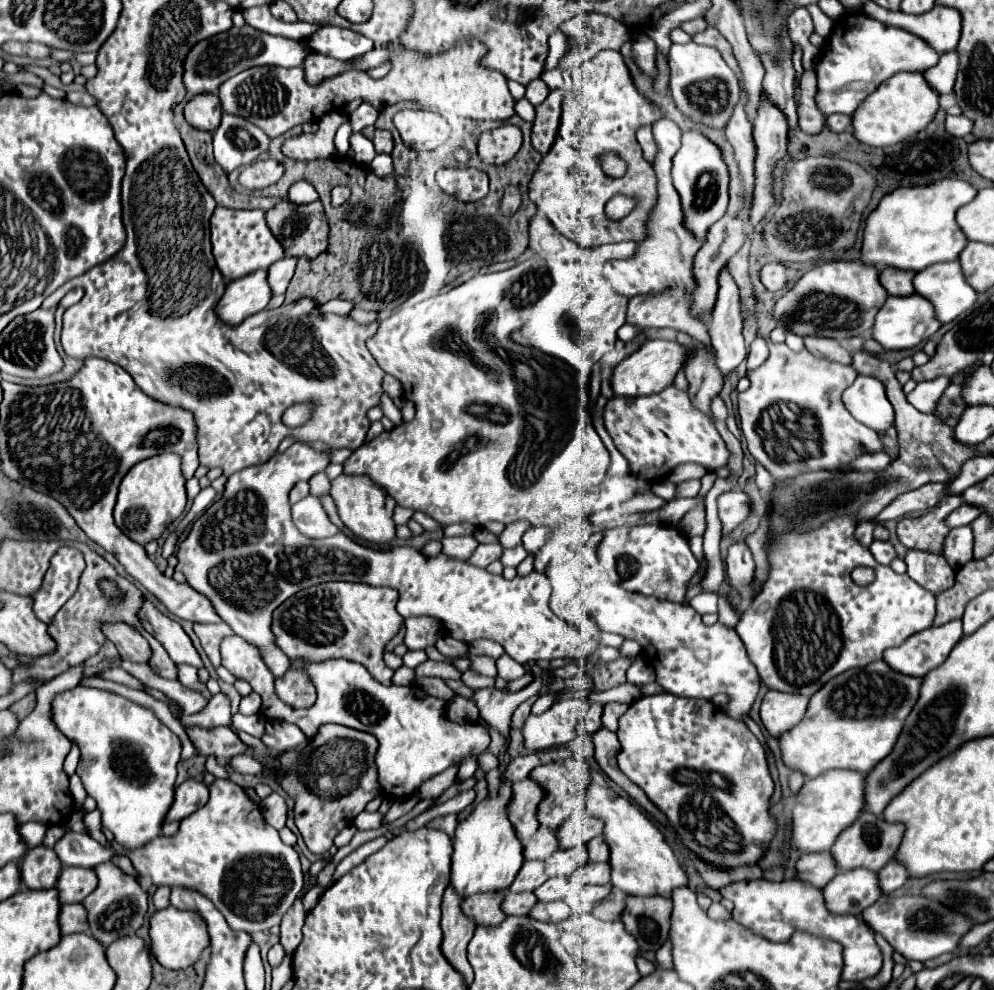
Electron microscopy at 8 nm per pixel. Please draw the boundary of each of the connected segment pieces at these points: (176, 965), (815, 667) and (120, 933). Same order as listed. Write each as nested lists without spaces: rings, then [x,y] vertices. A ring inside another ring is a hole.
[[[168,906],[164,910],[158,910],[150,918],[150,938],[152,938],[152,952],[156,960],[172,970],[182,970],[192,966],[204,948],[210,944],[210,936],[206,930],[206,922],[196,916],[196,912],[190,910],[178,910],[174,906]]]
[[[840,516],[820,530],[804,534],[792,532],[792,536],[784,536],[784,540],[778,540],[768,550],[770,576],[736,626],[736,634],[744,642],[750,662],[756,666],[768,690],[812,696],[834,676],[882,660],[886,648],[900,646],[912,634],[932,626],[936,598],[920,588],[910,576],[896,574],[890,566],[878,564],[872,552],[854,540],[854,530],[856,520],[852,516]],[[858,566],[874,570],[876,578],[868,586],[858,586],[850,578],[850,572]]]
[[[104,862],[94,868],[100,884],[98,888],[86,896],[84,906],[88,908],[88,922],[90,922],[90,934],[96,936],[104,946],[110,946],[114,940],[124,938],[128,934],[134,934],[146,918],[148,912],[148,892],[138,884],[138,880],[130,874],[124,874],[116,864]]]

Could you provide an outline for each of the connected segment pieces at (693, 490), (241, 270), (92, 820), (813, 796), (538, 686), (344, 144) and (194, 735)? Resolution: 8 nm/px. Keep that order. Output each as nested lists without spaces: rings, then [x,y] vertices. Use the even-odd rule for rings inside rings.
[[[686,480],[686,482],[678,484],[678,496],[694,498],[694,496],[698,496],[698,492],[700,492],[700,480]]]
[[[218,206],[210,220],[210,232],[212,232],[214,258],[218,270],[226,280],[248,276],[260,268],[266,270],[270,264],[286,256],[284,246],[272,236],[270,228],[266,226],[264,210],[232,210],[232,208]]]
[[[100,810],[88,812],[88,814],[84,816],[84,826],[86,826],[88,836],[96,838],[100,844],[106,842],[106,836],[102,834],[102,816],[100,816]]]
[[[828,770],[826,774],[806,780],[796,796],[796,806],[792,812],[792,844],[806,852],[828,852],[844,828],[848,828],[860,816],[866,804],[864,790],[866,774],[856,770]]]
[[[536,678],[530,686],[526,686],[520,692],[506,694],[506,692],[496,690],[496,688],[486,688],[486,690],[474,692],[472,700],[480,710],[480,718],[488,720],[488,724],[492,728],[496,728],[500,732],[500,736],[508,742],[508,724],[510,724],[508,718],[510,718],[510,712],[514,712],[530,696],[538,694],[542,690],[542,686],[544,686],[544,680]]]
[[[348,121],[347,123],[342,124],[336,132],[334,143],[336,146],[336,150],[343,156],[347,154],[349,150],[349,137],[351,135],[351,123]]]
[[[184,726],[184,728],[200,756],[232,758],[248,750],[248,746],[244,746],[236,736],[236,732],[230,728],[208,728],[208,730],[200,726]]]

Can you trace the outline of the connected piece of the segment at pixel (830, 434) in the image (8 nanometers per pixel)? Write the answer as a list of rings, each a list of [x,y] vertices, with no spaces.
[[[766,338],[766,344],[770,354],[762,366],[748,372],[750,388],[738,394],[738,414],[740,430],[746,438],[750,454],[774,476],[776,484],[784,484],[800,472],[840,468],[864,454],[876,454],[884,448],[880,436],[872,428],[860,424],[842,404],[842,392],[858,376],[858,372],[852,366],[836,364],[826,358],[816,358],[808,350],[792,352],[784,342],[774,344]]]

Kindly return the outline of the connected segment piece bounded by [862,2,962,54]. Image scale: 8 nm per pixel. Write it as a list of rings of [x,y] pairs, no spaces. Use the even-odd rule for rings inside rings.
[[[866,2],[862,10],[864,14],[880,22],[904,28],[920,36],[922,40],[928,40],[928,44],[932,44],[932,48],[936,48],[938,54],[954,50],[960,40],[962,16],[956,8],[950,6],[936,4],[930,12],[924,14],[904,14],[904,12],[888,12],[886,8],[880,8],[874,2]]]

